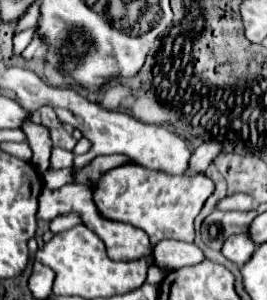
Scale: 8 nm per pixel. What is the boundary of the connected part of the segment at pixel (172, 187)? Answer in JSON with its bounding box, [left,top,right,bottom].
[92,165,214,245]

